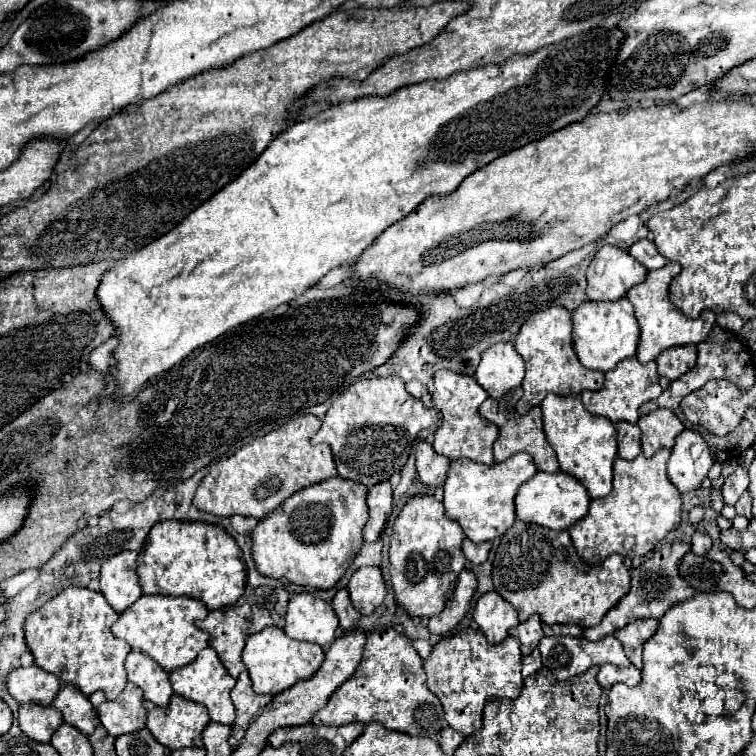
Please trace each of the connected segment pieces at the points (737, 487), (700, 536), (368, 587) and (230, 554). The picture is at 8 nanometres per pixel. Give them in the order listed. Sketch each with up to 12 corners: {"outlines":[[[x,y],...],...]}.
{"outlines":[[[746,470],[736,472],[724,480],[724,502],[734,506],[748,488]],[[706,532],[692,534],[692,552],[706,556],[712,538]],[[358,568],[348,582],[354,608],[366,616],[386,598],[380,568]],[[158,522],[138,554],[144,594],[218,610],[246,588],[222,526]]]}

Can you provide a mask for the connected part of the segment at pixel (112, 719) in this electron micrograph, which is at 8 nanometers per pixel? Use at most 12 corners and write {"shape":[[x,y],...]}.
{"shape":[[128,682],[116,700],[94,692],[90,702],[112,736],[142,730],[142,690]]}

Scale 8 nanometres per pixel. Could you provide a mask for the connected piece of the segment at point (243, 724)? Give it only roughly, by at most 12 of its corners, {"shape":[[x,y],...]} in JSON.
{"shape":[[244,670],[232,690],[236,720],[230,746],[238,748],[252,716],[272,702],[256,694]]}

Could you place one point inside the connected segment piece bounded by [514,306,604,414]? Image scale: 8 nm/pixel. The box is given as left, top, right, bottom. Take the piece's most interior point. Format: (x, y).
(546, 342)

